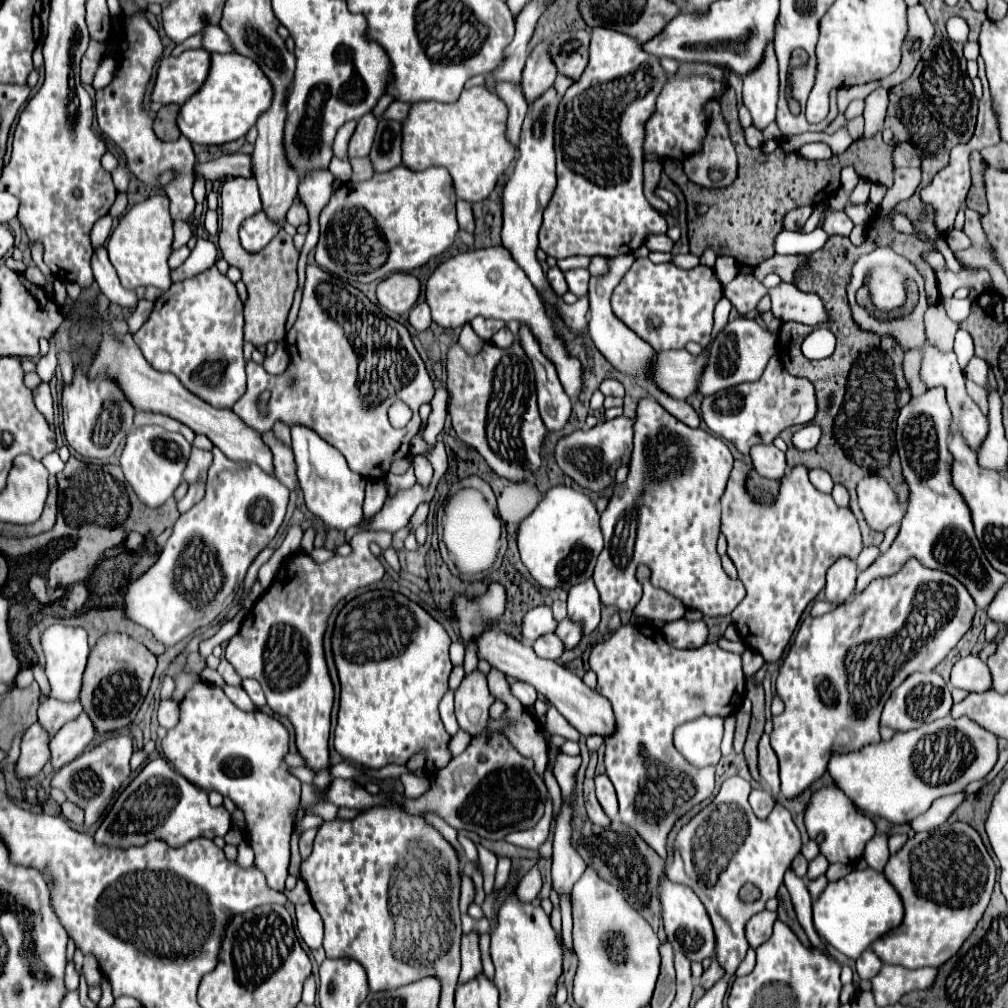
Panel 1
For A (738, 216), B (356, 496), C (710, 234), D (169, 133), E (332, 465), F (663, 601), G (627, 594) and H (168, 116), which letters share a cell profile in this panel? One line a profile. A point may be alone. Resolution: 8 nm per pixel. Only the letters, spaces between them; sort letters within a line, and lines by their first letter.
A C
B E
D H
F
G

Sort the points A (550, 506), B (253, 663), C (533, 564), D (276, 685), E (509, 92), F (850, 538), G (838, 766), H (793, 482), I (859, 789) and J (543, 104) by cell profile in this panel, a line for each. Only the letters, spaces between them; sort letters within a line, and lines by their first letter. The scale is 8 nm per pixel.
A C
B D
E
F H
G I
J

